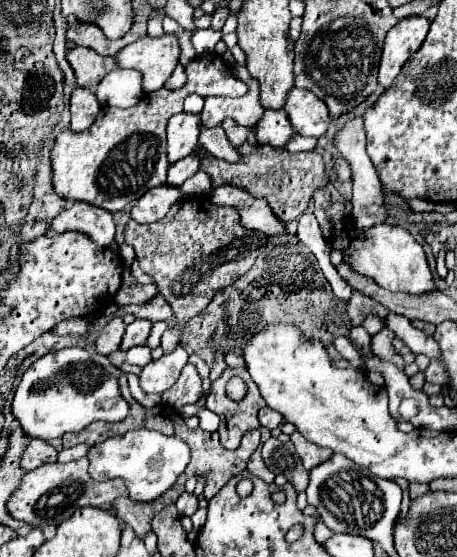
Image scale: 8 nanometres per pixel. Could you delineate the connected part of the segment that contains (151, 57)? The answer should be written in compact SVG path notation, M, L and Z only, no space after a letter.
M146 35L116 53L116 63L118 67L140 71L144 93L154 93L156 89L164 87L178 65L178 57L180 47L174 35L164 35L160 39Z

